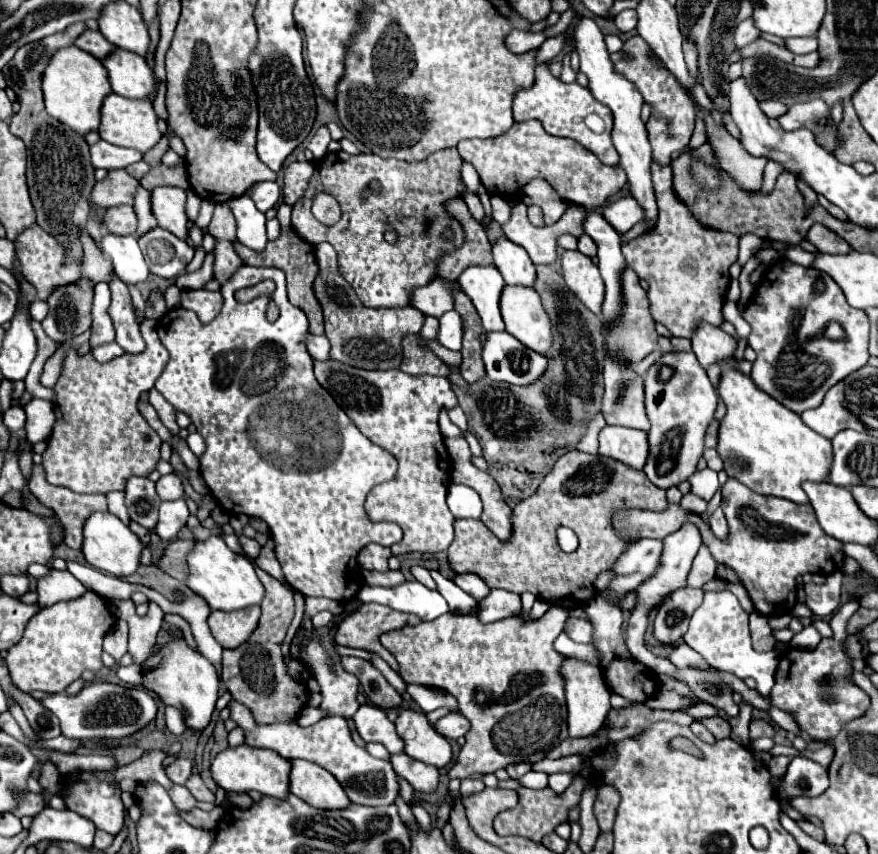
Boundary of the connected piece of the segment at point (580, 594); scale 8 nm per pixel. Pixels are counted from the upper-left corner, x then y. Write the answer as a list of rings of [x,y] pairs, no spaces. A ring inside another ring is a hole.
[[[569,451],[563,457],[559,457],[559,461],[551,469],[551,473],[543,479],[543,483],[539,485],[533,497],[513,505],[513,515],[511,515],[513,531],[507,541],[499,541],[479,519],[455,519],[455,525],[453,525],[455,537],[453,537],[453,543],[449,545],[451,569],[455,573],[473,573],[477,577],[483,577],[489,589],[499,587],[513,593],[531,591],[535,597],[553,605],[561,605],[565,609],[581,607],[583,601],[587,601],[587,597],[595,595],[595,589],[593,589],[595,577],[601,571],[611,569],[611,565],[615,563],[615,557],[629,545],[625,541],[619,541],[619,537],[615,537],[615,531],[611,529],[611,515],[623,507],[645,507],[655,511],[665,509],[667,507],[665,491],[653,485],[643,471],[637,471],[621,461],[601,457],[601,455],[581,453],[581,451]],[[559,525],[569,527],[577,533],[579,537],[577,551],[563,553],[559,549],[559,543],[555,537],[555,529]]]

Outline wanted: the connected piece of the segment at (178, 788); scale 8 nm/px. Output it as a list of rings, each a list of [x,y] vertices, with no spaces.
[[[171,785],[171,789],[169,789],[167,793],[169,793],[171,801],[175,803],[175,807],[181,809],[181,811],[189,811],[189,809],[195,807],[195,803],[197,803],[183,785]]]

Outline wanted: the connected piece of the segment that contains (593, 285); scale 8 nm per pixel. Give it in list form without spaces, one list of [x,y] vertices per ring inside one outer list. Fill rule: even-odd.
[[[563,251],[561,267],[567,287],[577,293],[585,307],[589,307],[595,315],[601,315],[605,285],[597,265],[579,251]]]

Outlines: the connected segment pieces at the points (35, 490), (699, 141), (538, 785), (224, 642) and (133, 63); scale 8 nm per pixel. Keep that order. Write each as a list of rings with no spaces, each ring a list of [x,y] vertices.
[[[33,465],[33,475],[29,481],[31,493],[47,507],[51,507],[65,525],[65,545],[71,549],[81,549],[83,543],[83,521],[95,511],[107,511],[105,495],[79,495],[63,487],[53,487],[47,483],[43,467]]]
[[[697,119],[695,133],[693,133],[691,141],[689,141],[689,147],[691,147],[691,149],[695,149],[695,147],[701,147],[705,141],[707,141],[707,133],[703,133],[703,123]]]
[[[529,771],[523,777],[519,777],[519,783],[527,789],[545,789],[547,787],[547,775],[545,773],[537,773],[537,771]]]
[[[243,607],[235,611],[211,611],[209,629],[221,647],[233,649],[247,641],[259,621],[259,607]]]
[[[115,49],[103,59],[103,65],[109,73],[111,89],[117,95],[129,99],[147,99],[151,89],[155,87],[155,75],[149,69],[147,61],[131,51]]]

